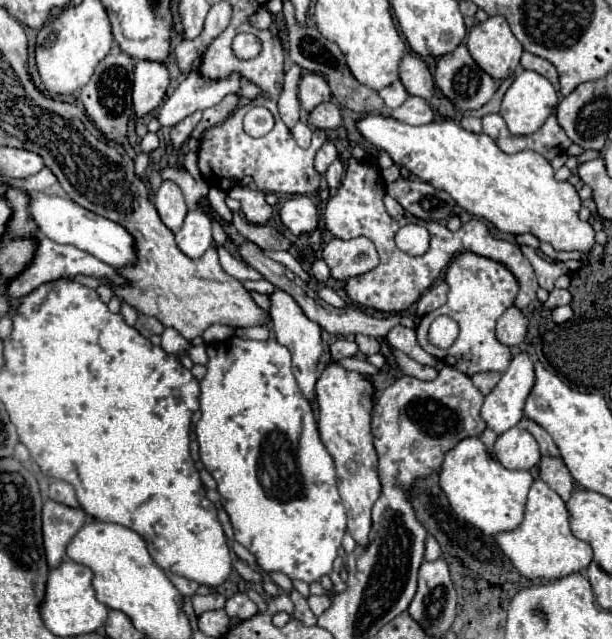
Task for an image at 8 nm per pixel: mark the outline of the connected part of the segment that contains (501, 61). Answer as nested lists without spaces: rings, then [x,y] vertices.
[[[491,16],[473,26],[467,34],[467,48],[479,68],[495,80],[509,78],[523,54],[519,40],[503,16]]]

